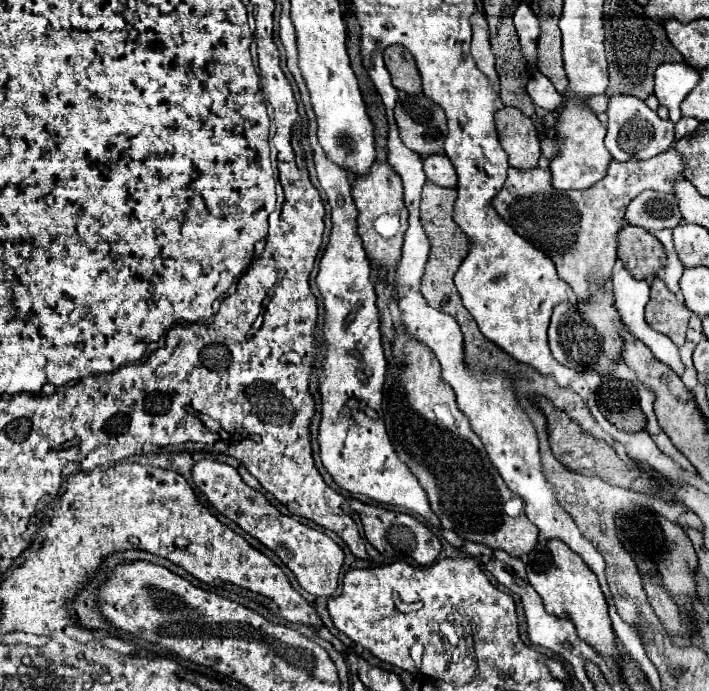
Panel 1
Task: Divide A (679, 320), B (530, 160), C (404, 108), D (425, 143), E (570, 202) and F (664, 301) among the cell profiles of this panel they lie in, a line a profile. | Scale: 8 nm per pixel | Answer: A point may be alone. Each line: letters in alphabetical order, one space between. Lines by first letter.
A F
B
C D
E

